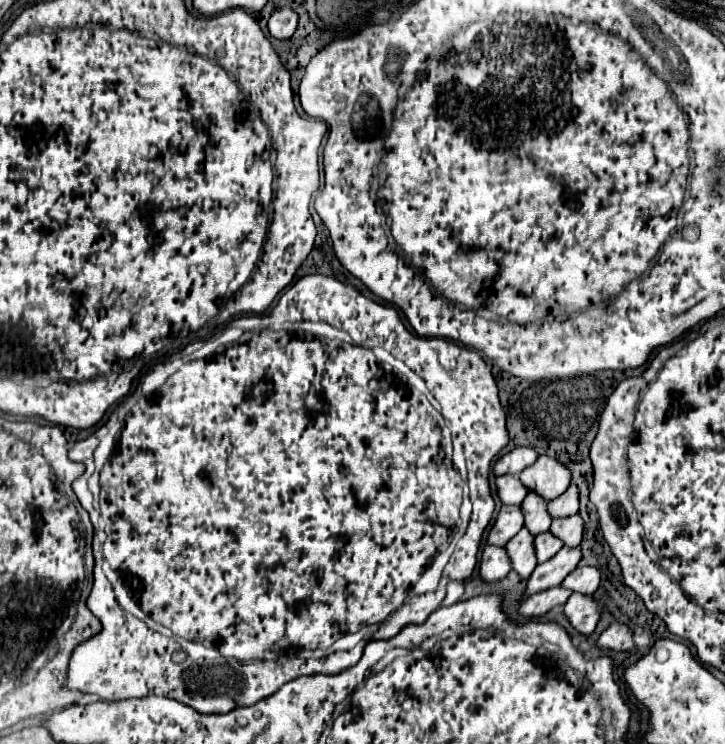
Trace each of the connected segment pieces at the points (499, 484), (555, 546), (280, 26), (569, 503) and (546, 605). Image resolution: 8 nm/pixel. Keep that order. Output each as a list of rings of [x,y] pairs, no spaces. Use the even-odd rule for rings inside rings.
[[[500,476],[496,478],[496,494],[502,504],[520,504],[528,490],[522,486],[518,476]]]
[[[542,532],[540,536],[534,538],[534,548],[536,548],[536,558],[538,558],[538,564],[550,560],[564,544],[554,538],[550,532]]]
[[[292,8],[276,10],[268,20],[268,30],[278,40],[288,40],[298,24],[298,14]]]
[[[570,484],[570,488],[562,496],[548,502],[548,514],[552,516],[552,520],[560,516],[574,516],[576,512],[578,512],[578,488],[574,484]]]
[[[558,586],[550,588],[550,590],[544,590],[544,592],[538,592],[538,594],[534,594],[528,600],[522,602],[522,606],[518,608],[518,614],[524,616],[524,618],[544,616],[552,608],[562,606],[568,600],[570,594],[572,594],[570,590],[564,590],[564,588],[558,588]]]

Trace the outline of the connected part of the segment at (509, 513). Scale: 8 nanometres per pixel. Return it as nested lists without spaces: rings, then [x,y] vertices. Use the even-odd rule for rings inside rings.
[[[502,506],[498,512],[496,522],[492,524],[486,544],[492,546],[504,546],[512,536],[516,536],[522,530],[522,512],[520,506]]]

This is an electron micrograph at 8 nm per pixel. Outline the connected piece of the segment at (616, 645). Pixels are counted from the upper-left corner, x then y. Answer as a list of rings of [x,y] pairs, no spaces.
[[[610,624],[596,640],[598,648],[604,650],[630,650],[634,646],[632,634],[624,624]]]

